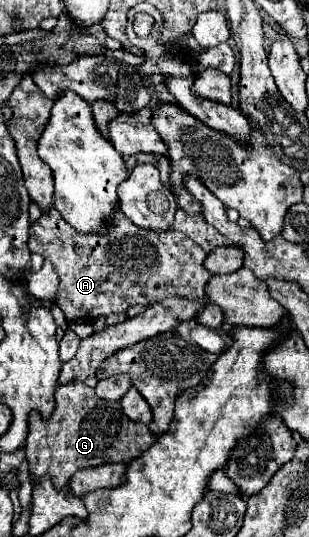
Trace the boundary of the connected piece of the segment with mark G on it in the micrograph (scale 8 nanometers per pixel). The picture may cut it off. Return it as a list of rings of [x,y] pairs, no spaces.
[[[70,382],[56,388],[56,408],[48,420],[42,420],[38,412],[30,414],[30,432],[24,450],[32,484],[38,484],[42,476],[50,476],[56,490],[64,490],[76,470],[110,462],[128,464],[154,442],[156,436],[148,426],[124,416],[118,402],[100,400],[94,388],[88,388],[84,382]]]

